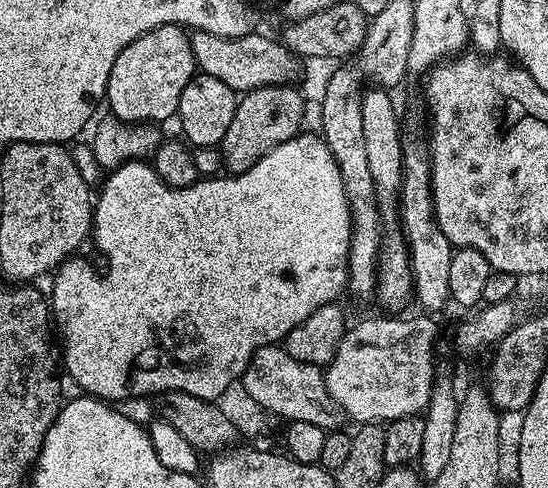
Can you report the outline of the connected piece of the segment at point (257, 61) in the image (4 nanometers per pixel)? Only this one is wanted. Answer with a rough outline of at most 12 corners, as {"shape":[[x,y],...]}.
{"shape":[[190,34],[194,65],[236,92],[295,81],[277,37]]}

